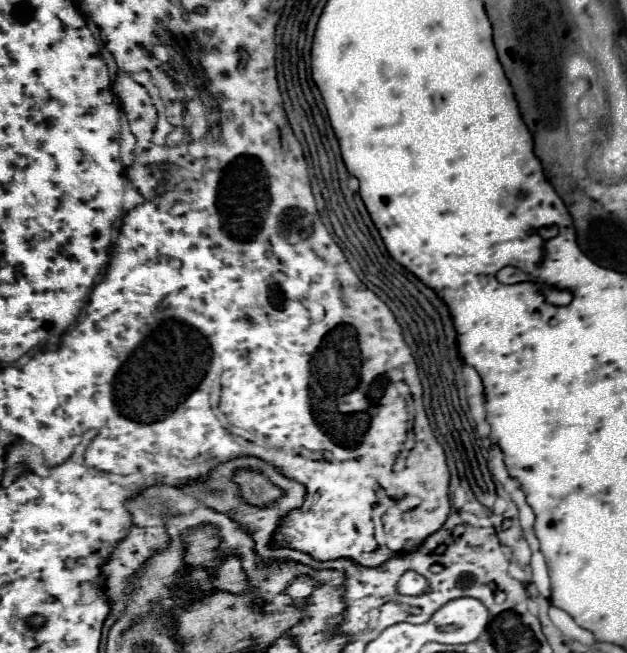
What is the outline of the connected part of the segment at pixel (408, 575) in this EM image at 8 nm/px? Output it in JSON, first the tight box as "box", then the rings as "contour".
{"box":[401,571,427,596],"contour":[[[405,571],[405,575],[401,575],[401,593],[405,595],[415,596],[421,591],[425,591],[427,587],[427,579],[415,571]]]}

